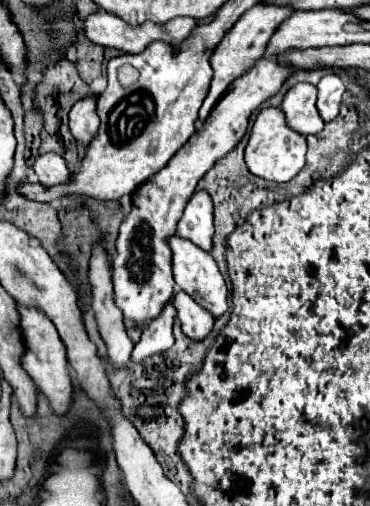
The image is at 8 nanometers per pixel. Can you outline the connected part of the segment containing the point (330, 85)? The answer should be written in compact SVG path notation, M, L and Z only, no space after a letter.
M327 73L317 83L317 111L325 123L337 117L343 93L345 93L345 85L341 77L335 73Z

